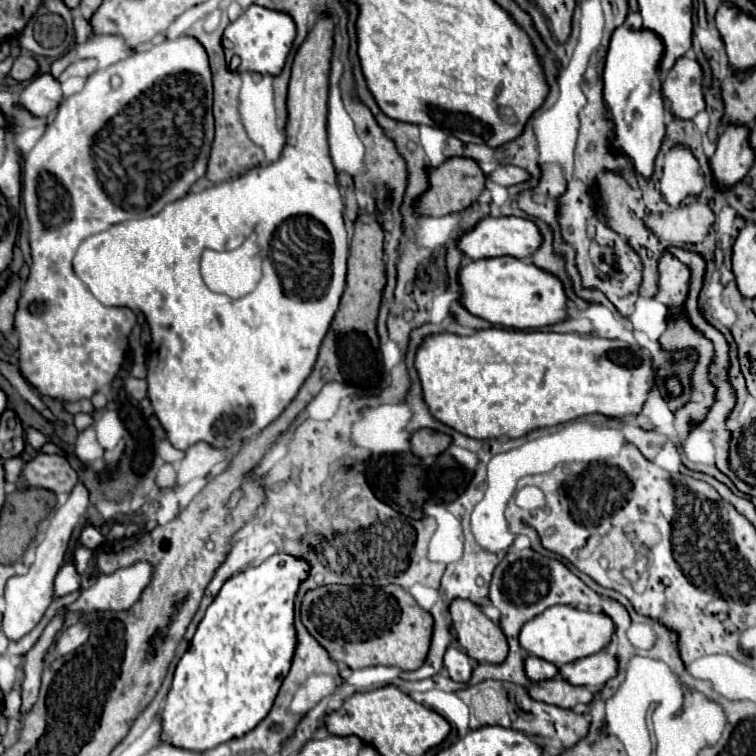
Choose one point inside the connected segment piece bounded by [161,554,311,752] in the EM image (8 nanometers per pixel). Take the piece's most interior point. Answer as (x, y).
(226, 682)

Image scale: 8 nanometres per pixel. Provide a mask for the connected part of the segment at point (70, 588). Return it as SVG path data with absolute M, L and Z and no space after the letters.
M71 556L71 560L65 562L55 576L55 598L67 596L67 594L79 590L79 582L81 582L81 578L79 578L79 572L77 572L73 556Z

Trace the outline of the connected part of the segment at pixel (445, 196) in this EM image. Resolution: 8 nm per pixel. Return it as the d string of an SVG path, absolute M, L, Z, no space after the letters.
M449 158L443 166L429 170L431 188L421 196L417 212L423 216L445 216L467 210L485 190L487 174L471 158Z

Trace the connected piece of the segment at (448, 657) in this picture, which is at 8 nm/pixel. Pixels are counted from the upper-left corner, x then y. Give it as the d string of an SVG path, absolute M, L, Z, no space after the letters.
M449 646L445 652L445 670L455 682L467 684L473 674L473 662L469 662L469 656L459 646Z

